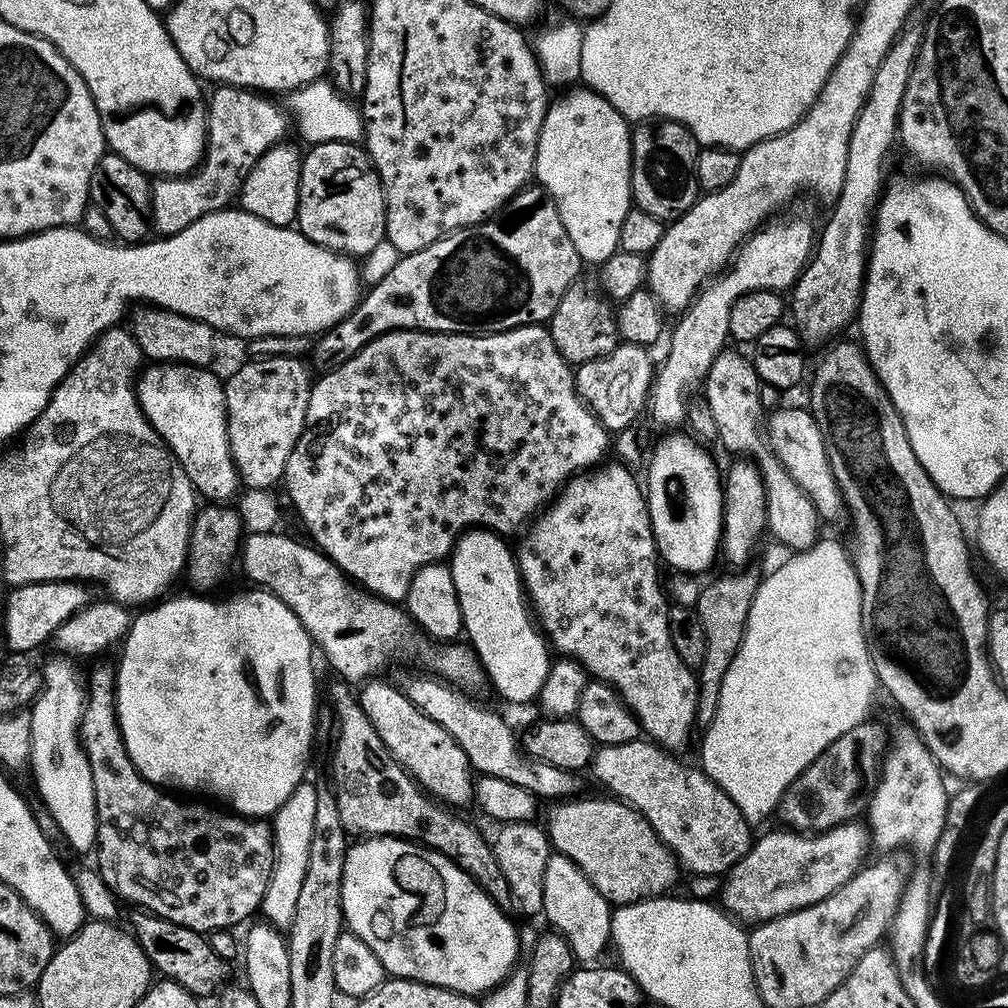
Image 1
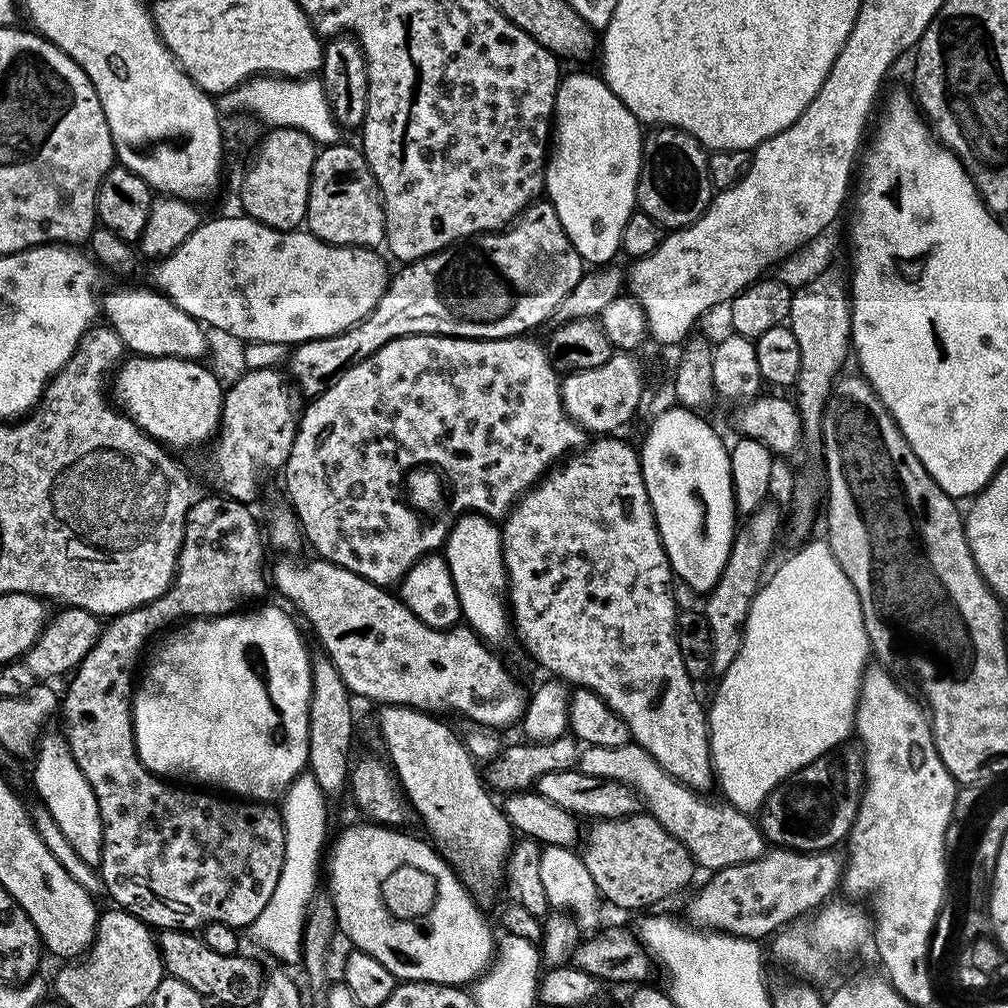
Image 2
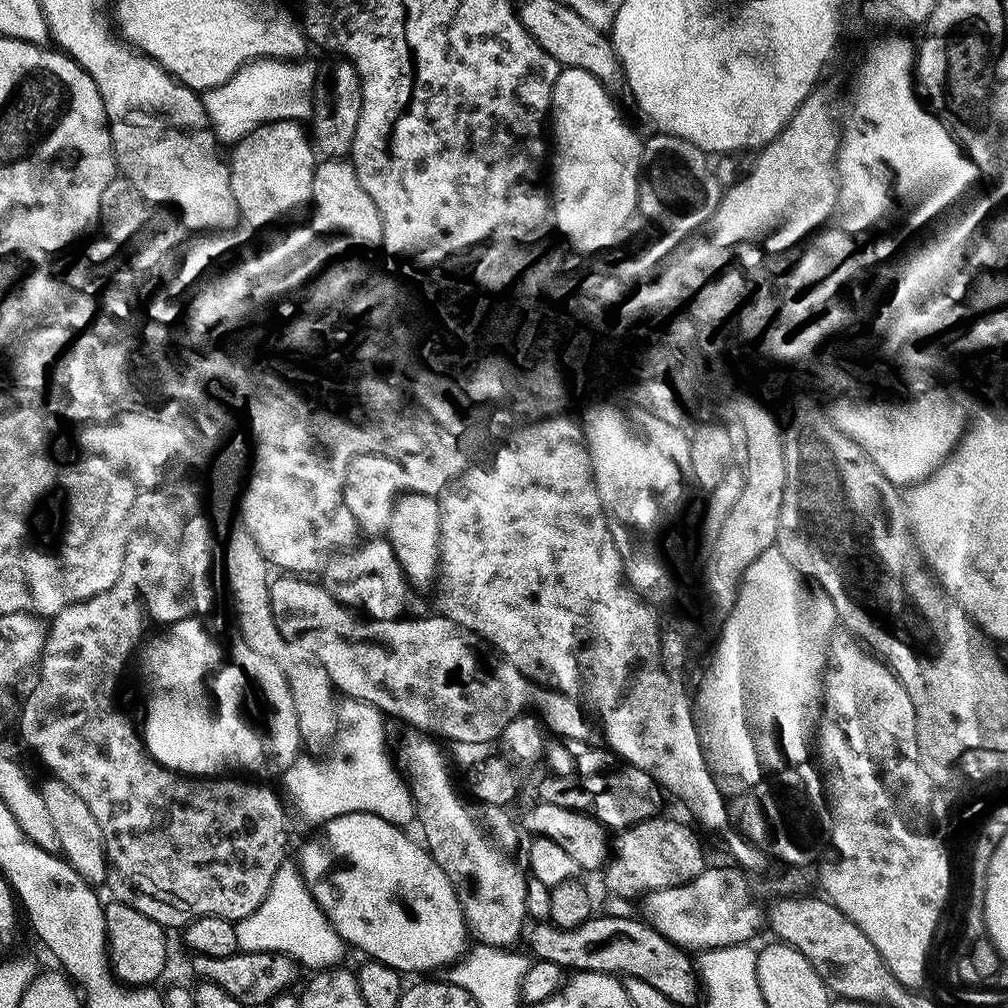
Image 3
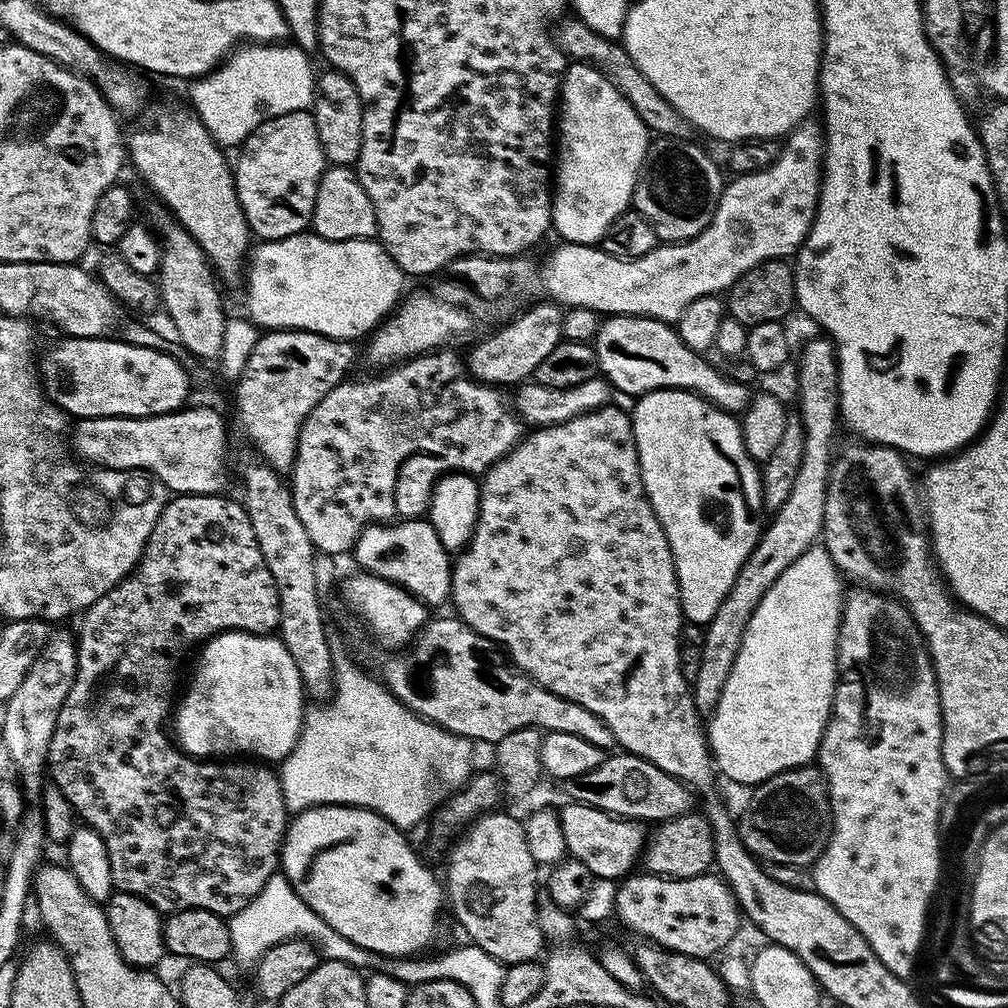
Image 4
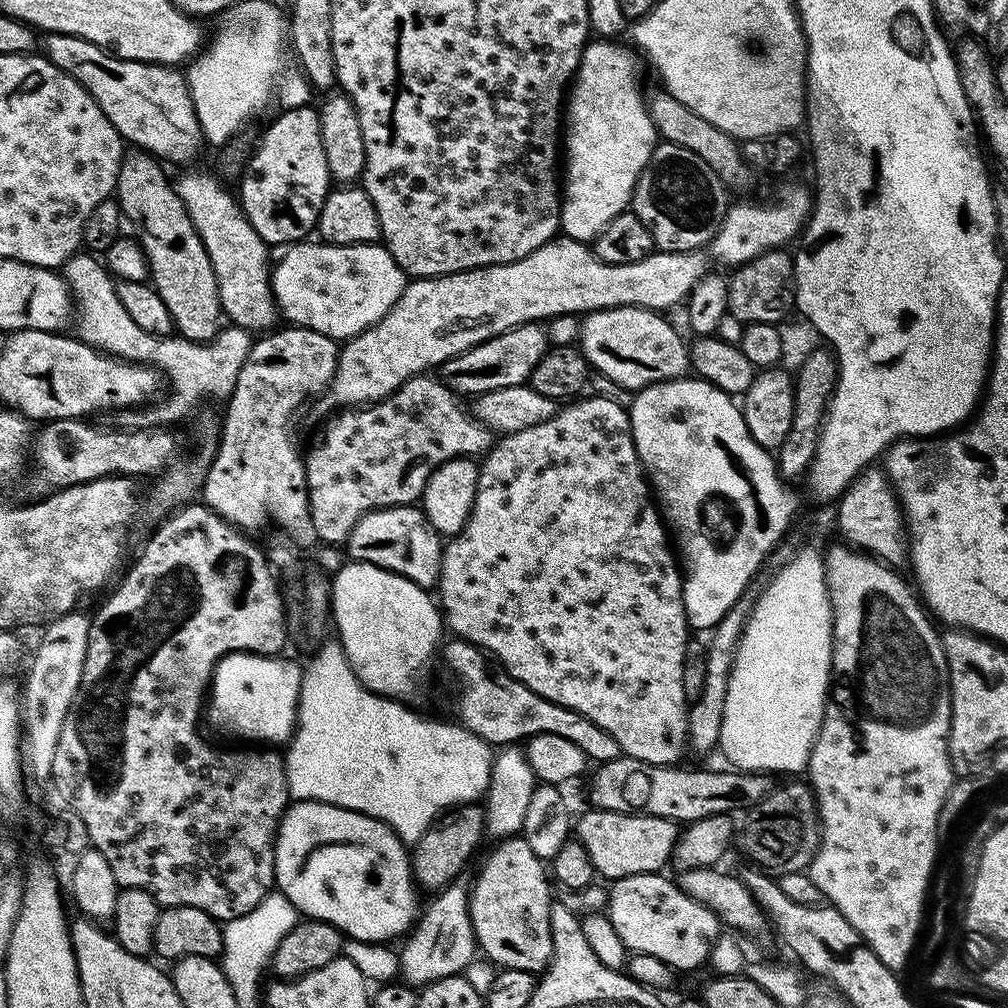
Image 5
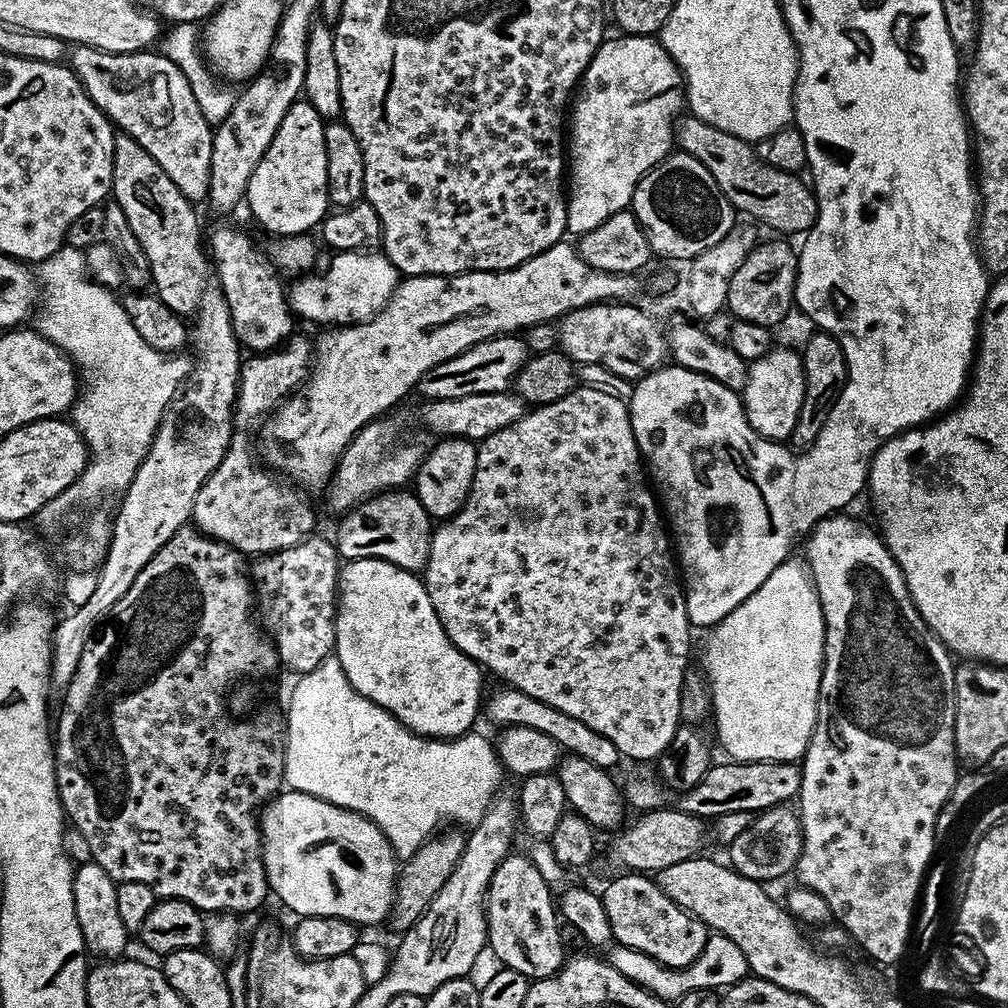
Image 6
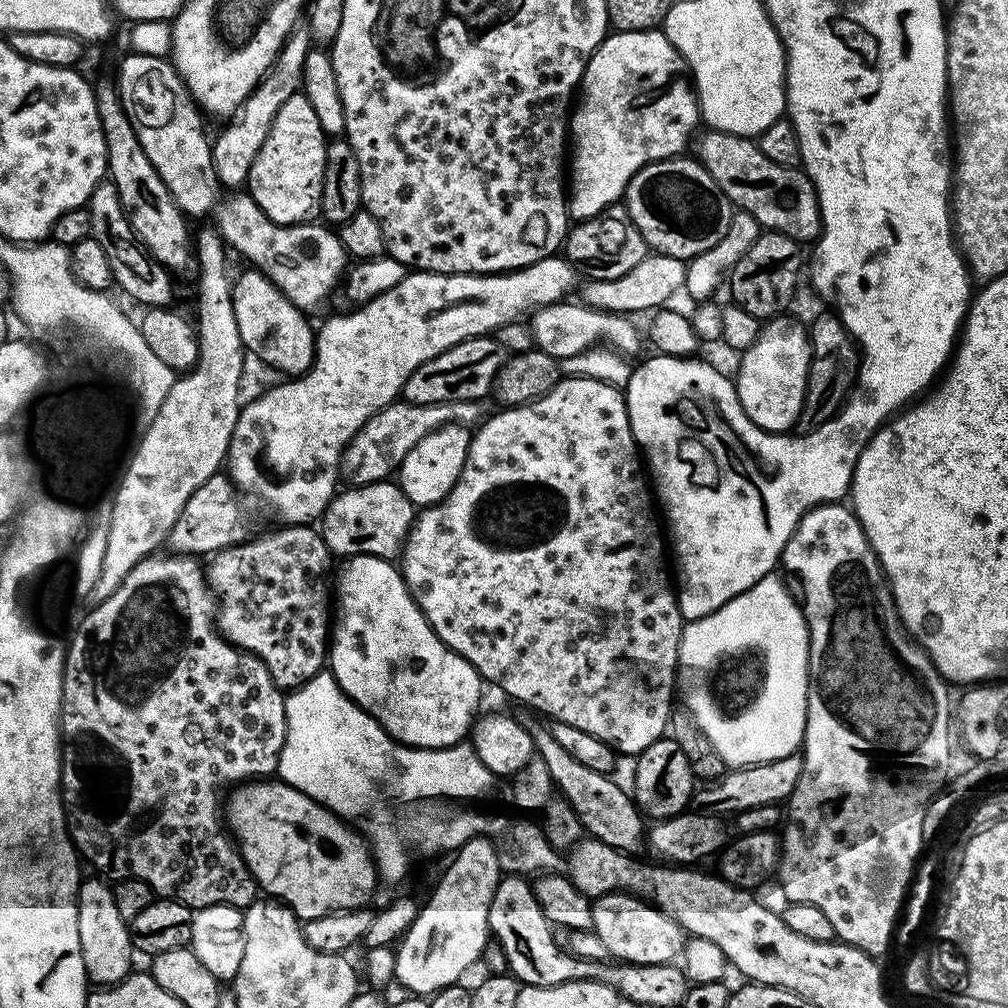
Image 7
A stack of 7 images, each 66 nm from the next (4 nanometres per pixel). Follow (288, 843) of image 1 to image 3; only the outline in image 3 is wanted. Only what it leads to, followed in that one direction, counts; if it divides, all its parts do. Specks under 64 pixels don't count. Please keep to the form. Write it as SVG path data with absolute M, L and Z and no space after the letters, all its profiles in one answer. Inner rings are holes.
M361 708L361 712L349 724L347 721L341 727L334 741L336 749L329 760L315 760L308 754L301 754L284 771L283 795L291 811L296 811L308 824L320 826L347 812L373 812L397 826L413 823L416 801L412 799L409 781L402 772L400 777L399 770L388 757L388 744L384 741L385 717L379 708ZM292 862L278 866L278 874L274 874L262 906L254 914L235 921L235 925L241 952L281 952L300 966L317 964L315 967L320 970L331 968L343 961L340 959L346 951L344 940L333 930L312 897L311 887L304 883L299 867Z

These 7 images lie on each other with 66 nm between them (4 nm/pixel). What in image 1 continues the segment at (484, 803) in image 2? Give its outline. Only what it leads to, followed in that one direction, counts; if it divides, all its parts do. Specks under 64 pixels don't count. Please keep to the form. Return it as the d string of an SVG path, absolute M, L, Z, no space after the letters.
M373 678L359 689L358 699L367 723L378 730L390 754L429 796L448 806L471 805L474 800L474 771L462 746L438 722L432 721L412 704L400 688L398 690L383 680Z

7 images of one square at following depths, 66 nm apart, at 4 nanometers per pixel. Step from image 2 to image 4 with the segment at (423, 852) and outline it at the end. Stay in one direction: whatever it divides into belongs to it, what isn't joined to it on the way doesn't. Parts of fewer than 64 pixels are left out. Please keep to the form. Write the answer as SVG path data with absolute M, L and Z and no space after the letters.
M321 804L314 808L305 808L304 811L295 813L289 819L288 830L284 834L284 844L280 847L280 862L282 865L282 875L290 881L293 890L328 923L329 929L339 939L354 942L354 946L365 948L376 953L377 956L403 956L405 958L415 957L432 939L436 936L436 923L440 920L440 907L445 907L446 892L436 881L436 876L420 861L420 856L408 845L408 840L401 829L395 828L389 820L377 818L368 808L353 808L343 804Z

